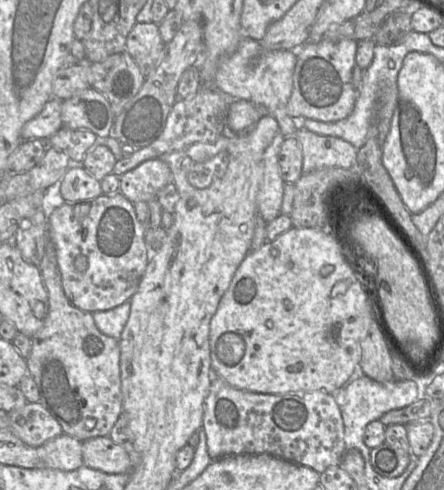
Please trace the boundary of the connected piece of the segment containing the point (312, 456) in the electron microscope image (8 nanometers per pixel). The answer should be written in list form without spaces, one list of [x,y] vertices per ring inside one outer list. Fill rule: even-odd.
[[[212,371],[209,394],[205,399],[203,426],[208,454],[212,459],[229,455],[267,453],[307,466],[319,474],[331,466],[340,465],[346,452],[344,424],[333,393],[301,390],[285,394],[262,394],[230,386]]]

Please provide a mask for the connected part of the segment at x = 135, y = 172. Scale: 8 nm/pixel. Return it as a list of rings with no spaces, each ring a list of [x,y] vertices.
[[[160,158],[147,160],[120,176],[119,192],[132,203],[149,202],[159,191],[173,183],[172,171]]]

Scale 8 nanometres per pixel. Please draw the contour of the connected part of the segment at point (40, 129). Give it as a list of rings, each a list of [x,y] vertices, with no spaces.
[[[52,97],[43,109],[21,129],[22,141],[30,139],[48,140],[62,126],[61,99]]]

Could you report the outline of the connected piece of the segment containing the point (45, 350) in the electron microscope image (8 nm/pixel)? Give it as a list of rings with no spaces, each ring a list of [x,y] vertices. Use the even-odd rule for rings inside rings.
[[[51,240],[47,244],[47,249],[38,267],[48,292],[49,309],[43,326],[31,337],[31,351],[26,358],[28,373],[33,378],[39,392],[38,403],[59,423],[63,434],[80,442],[108,436],[122,413],[119,342],[103,334],[97,328],[91,312],[77,308],[67,298],[62,287],[56,250]]]

